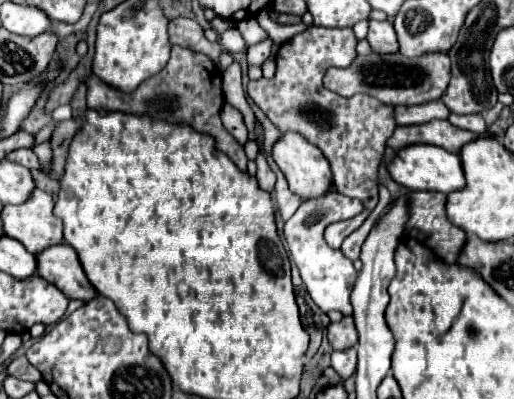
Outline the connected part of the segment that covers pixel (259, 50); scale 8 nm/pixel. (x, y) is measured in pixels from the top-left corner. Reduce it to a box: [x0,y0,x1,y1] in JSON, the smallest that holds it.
[247,38,272,66]

